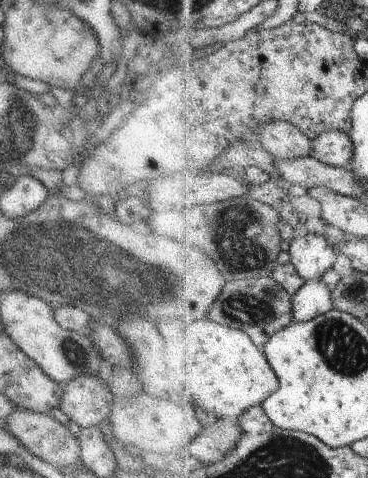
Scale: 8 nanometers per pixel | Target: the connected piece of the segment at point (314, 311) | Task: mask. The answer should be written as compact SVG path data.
M324 278L317 283L307 283L292 298L296 322L313 321L315 317L336 309L333 287Z

